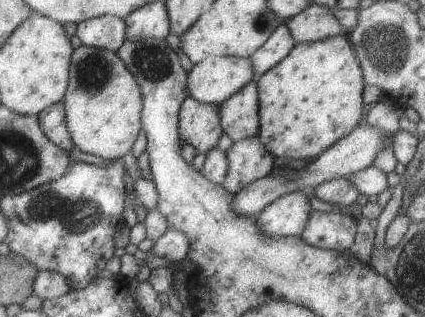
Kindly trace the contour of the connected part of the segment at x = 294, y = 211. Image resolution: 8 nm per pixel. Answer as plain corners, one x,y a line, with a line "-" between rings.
297,190
272,201
258,215
258,226
270,236
299,236
310,214
309,198

